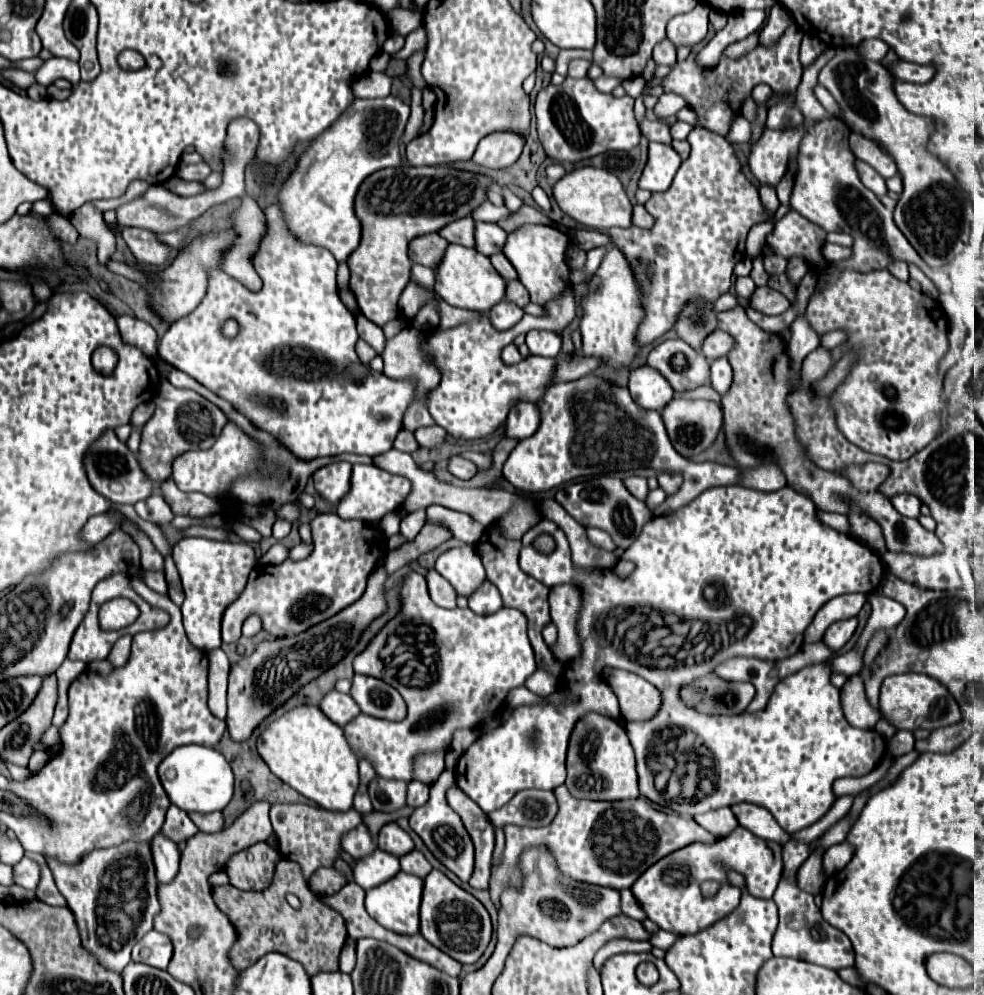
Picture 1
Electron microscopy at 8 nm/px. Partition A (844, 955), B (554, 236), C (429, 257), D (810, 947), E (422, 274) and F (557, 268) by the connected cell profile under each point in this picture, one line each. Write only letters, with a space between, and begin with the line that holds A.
A D
B F
C
E

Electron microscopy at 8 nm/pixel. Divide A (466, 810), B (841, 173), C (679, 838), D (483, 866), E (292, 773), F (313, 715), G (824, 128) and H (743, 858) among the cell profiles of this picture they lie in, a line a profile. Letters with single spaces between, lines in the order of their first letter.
A D
B G
C
E F
H

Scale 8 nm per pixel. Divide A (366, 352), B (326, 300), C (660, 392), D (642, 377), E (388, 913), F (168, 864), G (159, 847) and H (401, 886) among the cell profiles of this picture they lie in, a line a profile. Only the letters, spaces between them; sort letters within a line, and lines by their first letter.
A
B
C D
E H
F G

